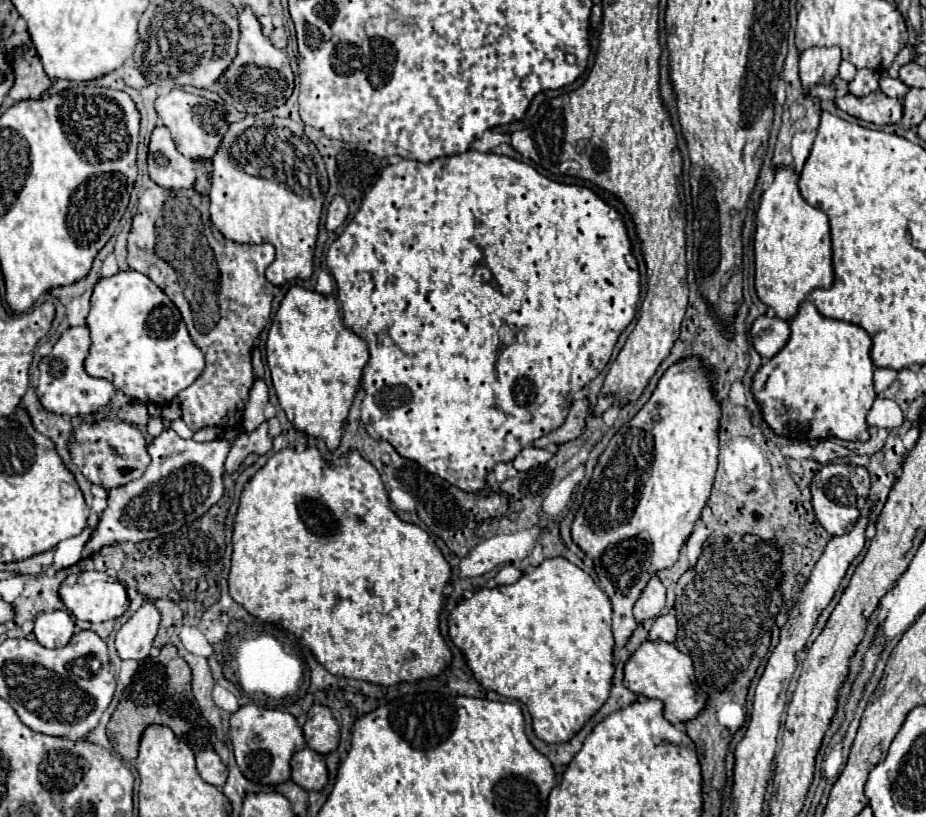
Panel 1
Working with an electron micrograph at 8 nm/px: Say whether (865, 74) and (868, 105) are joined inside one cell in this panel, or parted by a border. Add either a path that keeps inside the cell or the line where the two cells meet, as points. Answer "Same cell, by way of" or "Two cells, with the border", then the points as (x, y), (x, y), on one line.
Two cells, with the border (849, 93), (853, 96), (857, 96), (857, 98), (862, 98), (863, 96), (871, 95), (873, 92), (876, 92), (878, 89), (880, 89)

